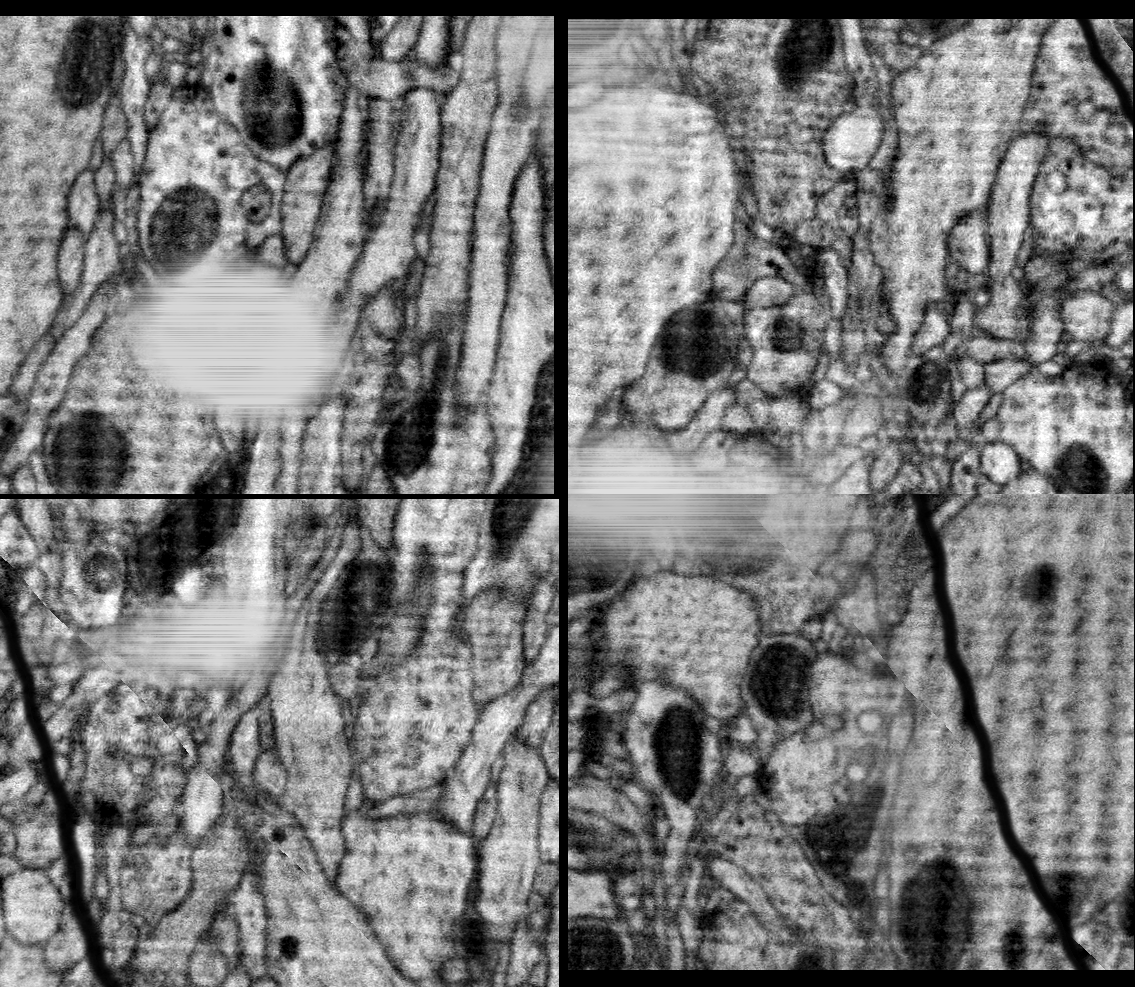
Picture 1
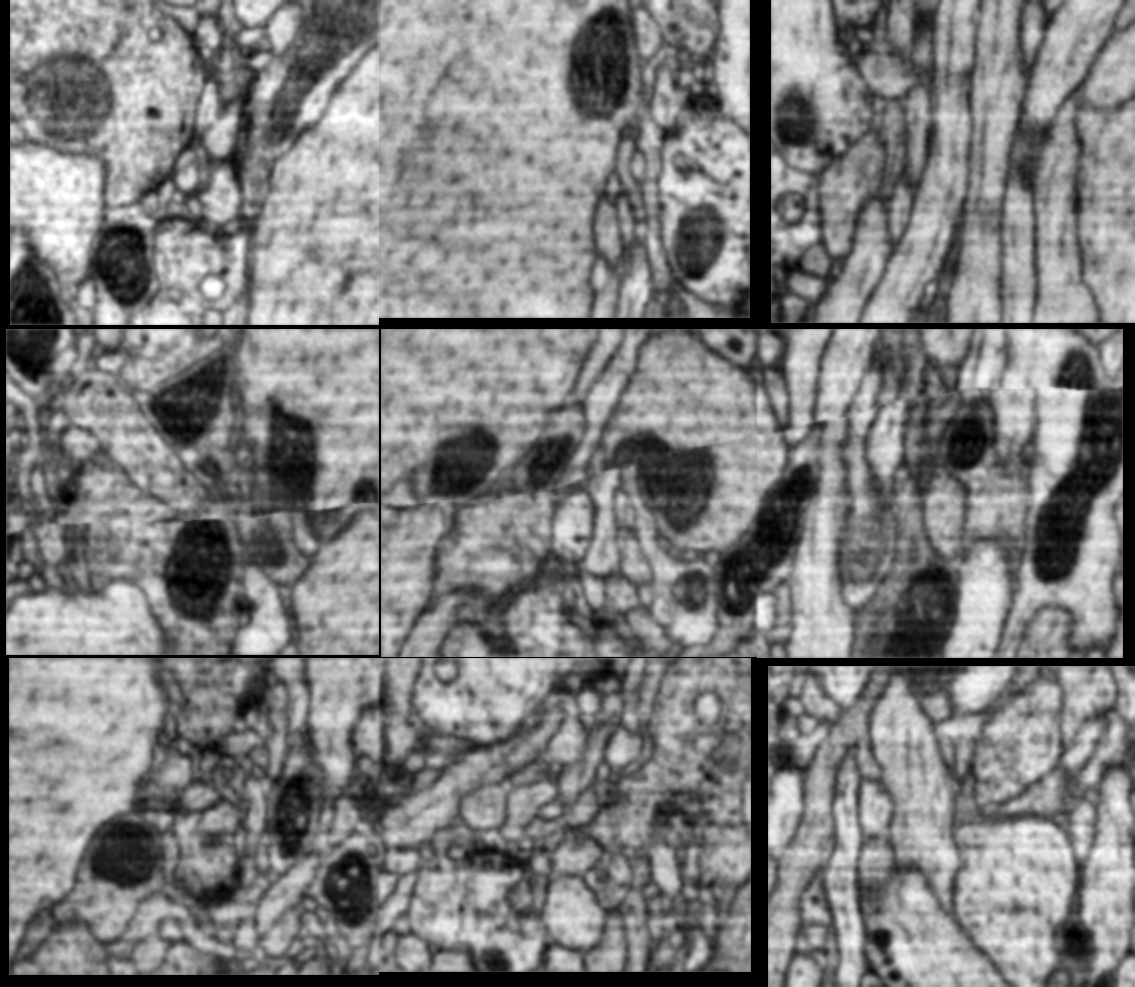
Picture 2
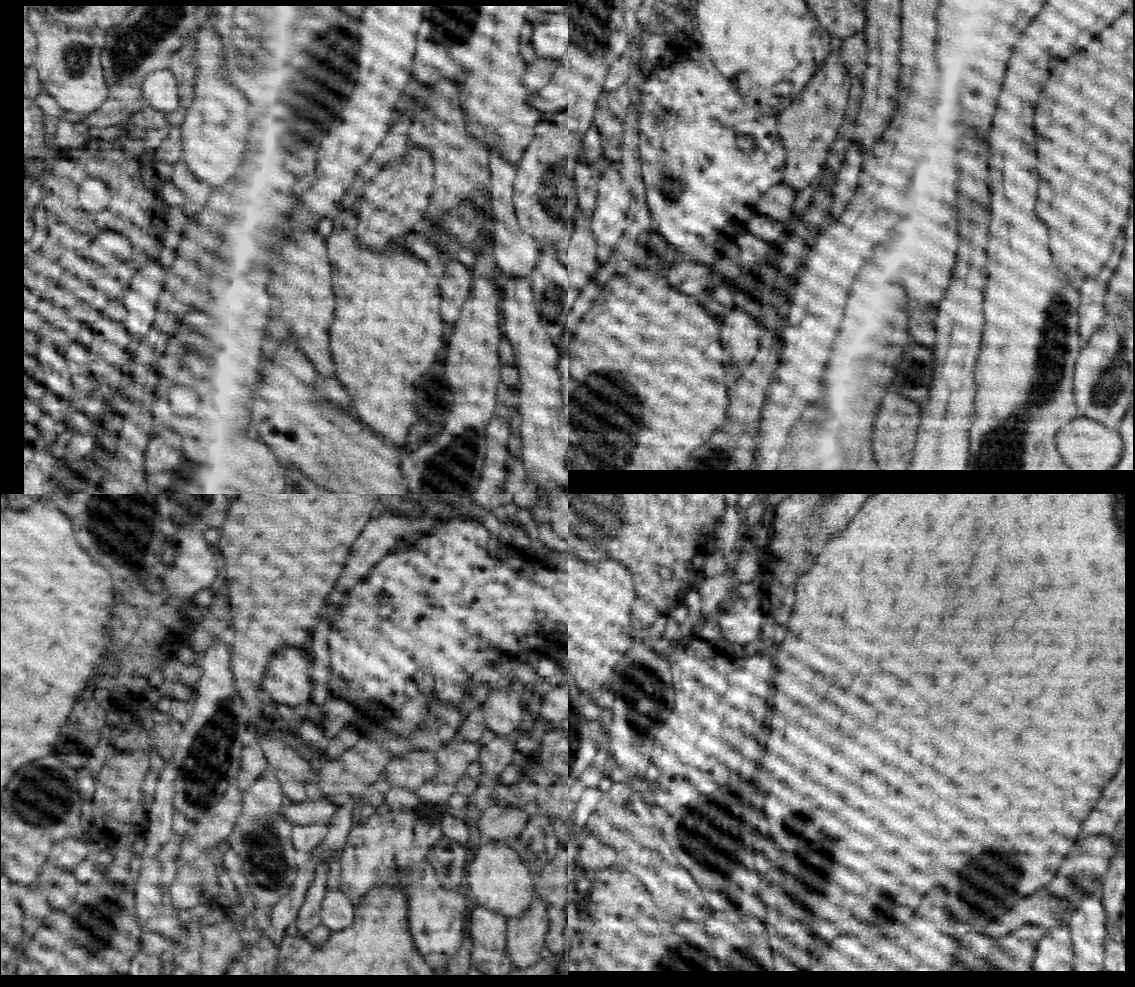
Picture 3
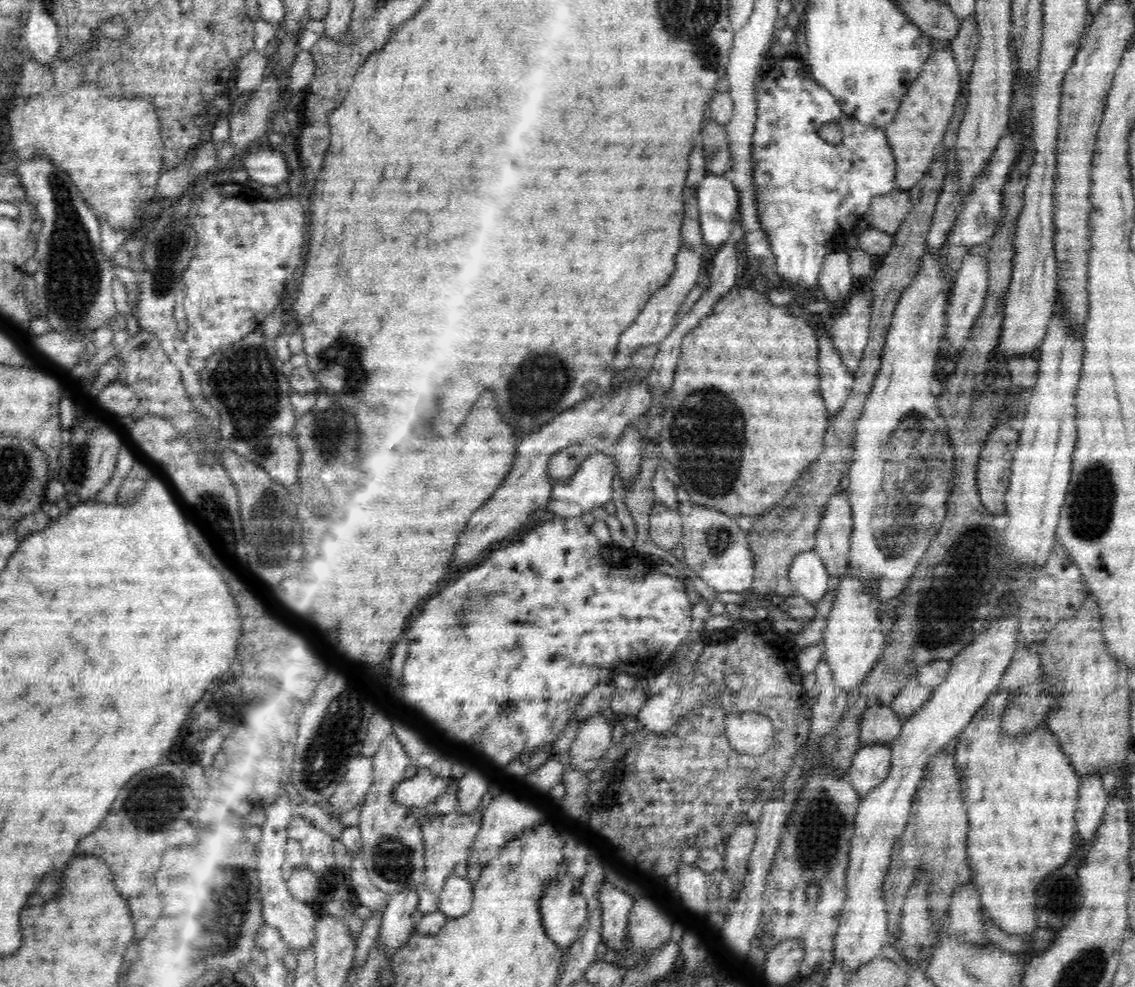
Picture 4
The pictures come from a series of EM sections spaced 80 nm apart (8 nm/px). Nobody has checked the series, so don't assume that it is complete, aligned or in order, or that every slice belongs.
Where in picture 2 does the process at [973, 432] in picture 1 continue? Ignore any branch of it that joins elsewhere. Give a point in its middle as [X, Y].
[379, 886]

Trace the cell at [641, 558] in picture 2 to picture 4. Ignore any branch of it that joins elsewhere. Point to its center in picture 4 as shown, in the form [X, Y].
[667, 530]

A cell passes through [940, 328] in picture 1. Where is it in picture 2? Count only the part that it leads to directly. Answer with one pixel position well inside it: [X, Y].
[347, 814]

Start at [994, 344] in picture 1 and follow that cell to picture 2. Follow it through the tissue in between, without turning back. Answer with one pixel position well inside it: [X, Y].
[415, 820]

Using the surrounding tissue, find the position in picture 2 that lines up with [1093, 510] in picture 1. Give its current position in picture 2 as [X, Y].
[453, 69]

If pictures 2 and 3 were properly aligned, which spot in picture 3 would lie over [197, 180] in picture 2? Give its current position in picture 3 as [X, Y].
[717, 601]

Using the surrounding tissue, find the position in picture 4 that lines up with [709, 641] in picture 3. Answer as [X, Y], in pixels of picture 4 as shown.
[237, 182]

